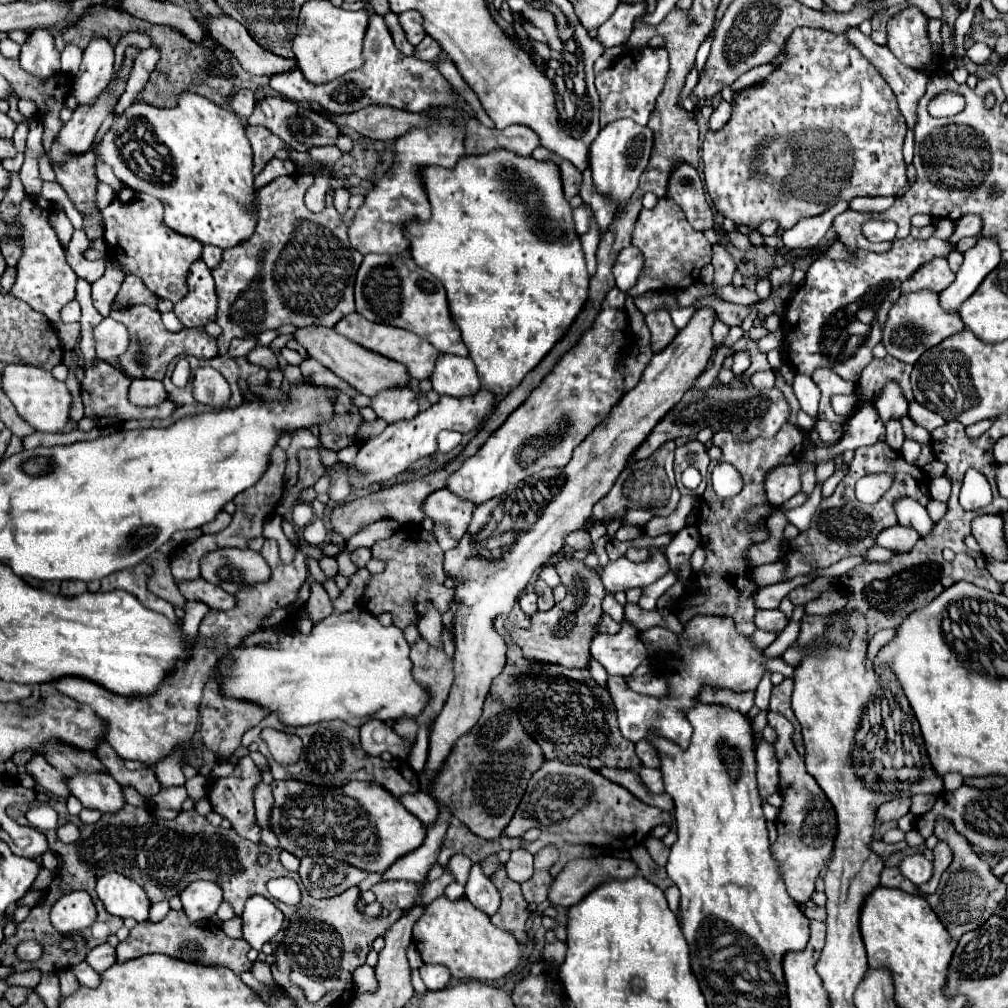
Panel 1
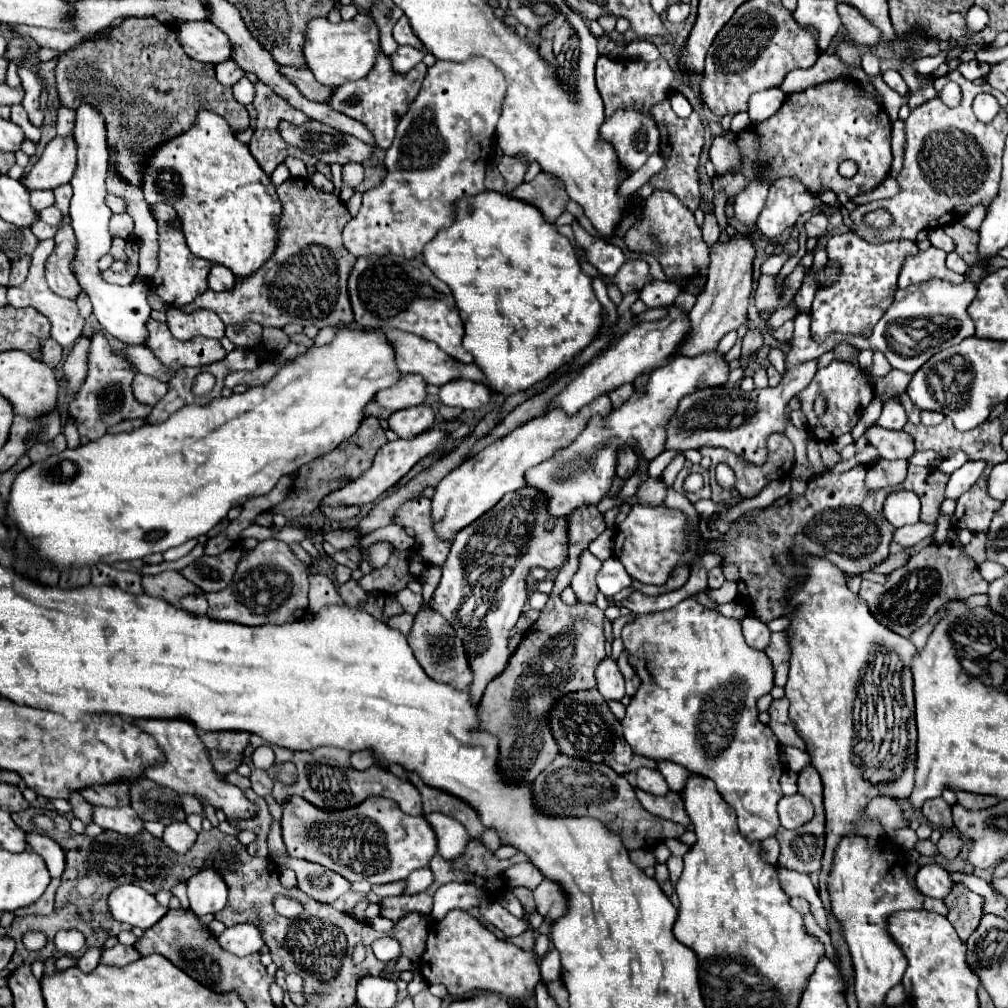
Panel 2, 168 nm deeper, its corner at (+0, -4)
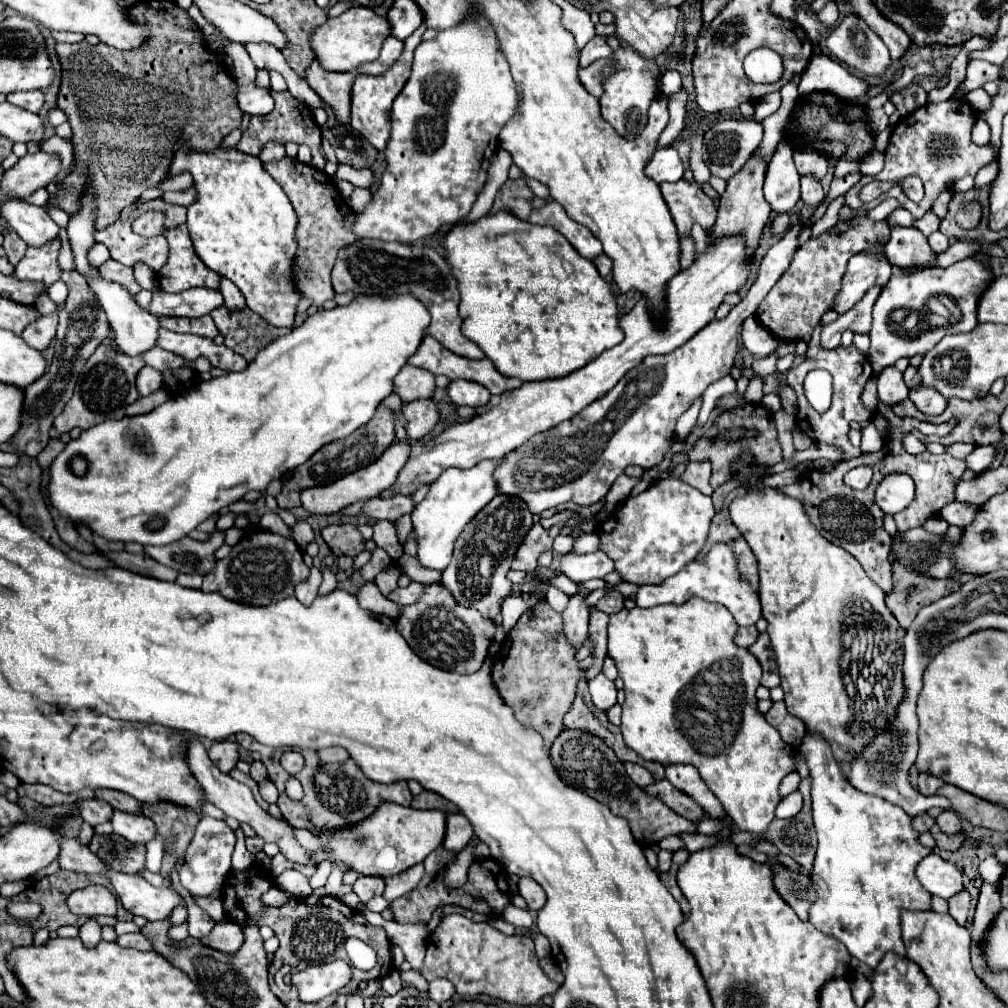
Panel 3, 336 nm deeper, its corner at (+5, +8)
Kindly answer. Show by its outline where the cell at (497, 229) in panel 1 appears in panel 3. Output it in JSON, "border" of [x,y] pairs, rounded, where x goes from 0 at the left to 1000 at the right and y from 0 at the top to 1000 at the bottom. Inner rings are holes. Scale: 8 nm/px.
{"border":[[[493,209],[493,213],[481,213],[467,221],[451,221],[439,233],[430,231],[424,235],[424,241],[430,247],[439,247],[439,255],[453,277],[459,330],[477,344],[497,372],[517,378],[559,374],[618,338],[618,328],[612,322],[612,301],[604,281],[549,225],[525,223],[523,219],[509,217],[509,213],[501,213],[501,209]]]}

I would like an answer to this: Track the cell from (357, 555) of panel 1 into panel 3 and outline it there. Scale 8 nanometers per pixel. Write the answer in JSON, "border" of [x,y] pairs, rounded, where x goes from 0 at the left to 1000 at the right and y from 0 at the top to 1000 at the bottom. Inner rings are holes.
{"border":[[[336,521],[336,523],[322,523],[318,527],[322,539],[328,543],[328,547],[336,551],[352,553],[360,547],[360,533],[354,527],[352,521]]]}

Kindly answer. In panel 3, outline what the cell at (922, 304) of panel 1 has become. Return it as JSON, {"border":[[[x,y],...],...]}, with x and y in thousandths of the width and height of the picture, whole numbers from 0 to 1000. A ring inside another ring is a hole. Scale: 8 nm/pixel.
{"border":[[[955,257],[941,265],[918,265],[896,269],[886,265],[882,281],[874,287],[866,305],[862,358],[866,370],[886,362],[894,354],[924,348],[938,332],[959,330],[969,322],[969,297],[983,279],[981,267],[969,257]]]}

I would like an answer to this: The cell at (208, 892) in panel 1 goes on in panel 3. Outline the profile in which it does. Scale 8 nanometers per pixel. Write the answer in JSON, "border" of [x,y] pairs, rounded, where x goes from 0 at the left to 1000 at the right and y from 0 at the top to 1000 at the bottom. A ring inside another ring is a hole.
{"border":[[[199,811],[193,830],[188,836],[188,842],[184,846],[184,858],[178,864],[178,876],[184,884],[188,884],[193,890],[205,890],[217,884],[229,864],[229,846],[233,840],[233,826],[227,822],[221,814],[211,811]]]}

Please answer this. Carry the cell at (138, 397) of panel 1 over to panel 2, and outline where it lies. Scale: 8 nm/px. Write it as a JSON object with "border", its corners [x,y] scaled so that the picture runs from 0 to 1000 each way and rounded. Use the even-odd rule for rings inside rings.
{"border":[[[137,370],[133,374],[133,394],[139,400],[155,402],[165,392],[165,388],[167,388],[167,382],[159,380],[153,374],[147,374],[147,372],[141,372],[141,370]]]}

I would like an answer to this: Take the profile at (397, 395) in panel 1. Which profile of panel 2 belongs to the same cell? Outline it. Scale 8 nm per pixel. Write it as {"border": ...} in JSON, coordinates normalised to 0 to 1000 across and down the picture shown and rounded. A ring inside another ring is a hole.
{"border":[[[415,402],[415,404],[405,404],[399,408],[391,408],[389,414],[385,416],[385,422],[395,434],[399,436],[409,436],[411,432],[417,432],[425,426],[431,424],[431,408],[425,402]]]}

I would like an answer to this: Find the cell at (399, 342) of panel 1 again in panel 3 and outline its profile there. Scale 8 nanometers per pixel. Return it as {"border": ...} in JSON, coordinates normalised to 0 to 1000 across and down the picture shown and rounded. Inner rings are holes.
{"border":[[[422,332],[418,342],[414,344],[414,348],[404,356],[406,362],[412,362],[412,364],[420,364],[424,368],[428,368],[430,372],[441,372],[443,376],[465,376],[465,378],[471,378],[471,380],[477,380],[481,382],[487,392],[497,392],[499,388],[505,388],[505,386],[511,386],[515,384],[519,378],[517,376],[507,376],[507,374],[501,374],[497,372],[489,360],[481,354],[481,356],[465,356],[465,354],[457,354],[457,352],[451,352],[447,350],[445,346],[441,346],[434,336],[430,336],[428,332]]]}

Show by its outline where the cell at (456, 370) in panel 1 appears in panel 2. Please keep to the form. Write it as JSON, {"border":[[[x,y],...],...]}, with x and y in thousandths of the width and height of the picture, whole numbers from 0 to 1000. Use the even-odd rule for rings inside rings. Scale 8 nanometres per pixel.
{"border":[[[450,378],[437,384],[437,398],[446,404],[458,404],[470,408],[476,406],[478,402],[484,402],[486,388],[476,380]]]}

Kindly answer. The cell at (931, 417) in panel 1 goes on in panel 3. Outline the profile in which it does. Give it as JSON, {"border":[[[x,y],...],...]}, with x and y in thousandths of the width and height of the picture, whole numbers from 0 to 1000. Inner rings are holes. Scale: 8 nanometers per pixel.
{"border":[[[912,384],[912,386],[904,388],[902,396],[918,412],[934,412],[939,404],[939,396],[934,394],[928,386],[922,386],[922,384]]]}

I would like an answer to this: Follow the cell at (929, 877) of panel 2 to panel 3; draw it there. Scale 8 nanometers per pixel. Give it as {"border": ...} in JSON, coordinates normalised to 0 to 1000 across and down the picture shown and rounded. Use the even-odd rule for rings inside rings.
{"border":[[[928,846],[920,848],[910,858],[910,872],[924,888],[930,888],[936,892],[941,892],[955,882],[953,864],[945,856],[934,852]]]}

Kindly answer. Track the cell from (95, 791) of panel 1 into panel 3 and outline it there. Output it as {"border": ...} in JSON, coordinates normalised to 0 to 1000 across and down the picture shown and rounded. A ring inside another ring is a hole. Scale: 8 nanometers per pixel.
{"border":[[[112,803],[112,824],[124,830],[128,836],[146,836],[154,828],[154,816],[144,809],[128,809],[124,805]]]}

